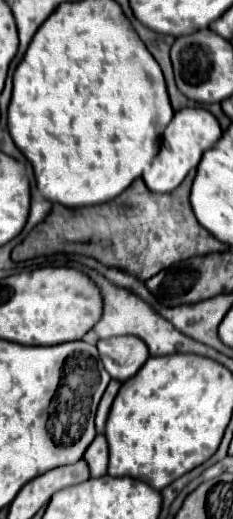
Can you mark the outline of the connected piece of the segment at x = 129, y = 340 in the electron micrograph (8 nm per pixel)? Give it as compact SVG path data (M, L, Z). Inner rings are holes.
M116 336L98 340L100 360L114 380L128 380L148 360L148 346L138 336Z

